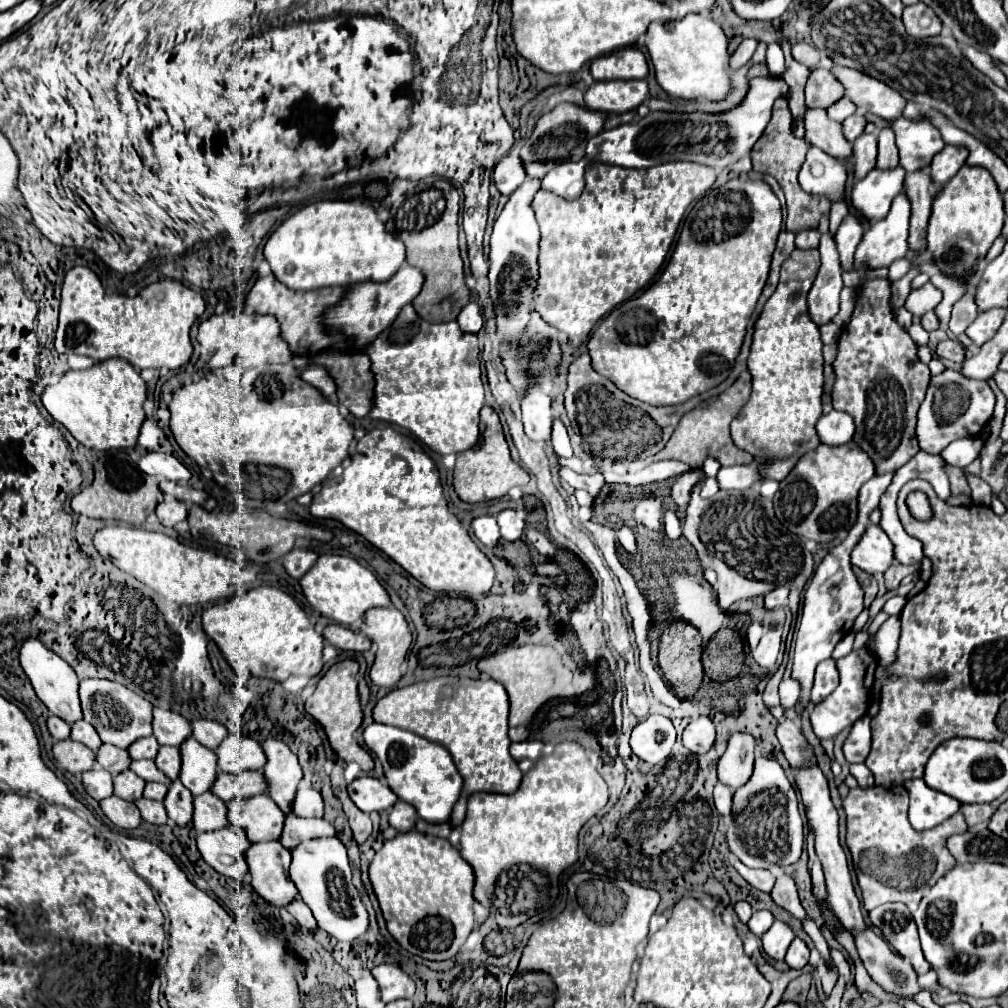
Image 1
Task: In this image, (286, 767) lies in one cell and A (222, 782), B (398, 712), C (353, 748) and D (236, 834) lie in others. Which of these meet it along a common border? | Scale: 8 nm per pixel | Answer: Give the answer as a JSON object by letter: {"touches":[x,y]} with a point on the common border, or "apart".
{"A":{"touches":[266,781]},"B":"apart","C":"apart","D":"apart"}

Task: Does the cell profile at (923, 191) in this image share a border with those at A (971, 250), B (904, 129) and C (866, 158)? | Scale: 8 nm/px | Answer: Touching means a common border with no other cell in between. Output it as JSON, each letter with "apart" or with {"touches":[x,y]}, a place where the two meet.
{"A":{"touches":[930,210]},"B":{"touches":[917,169]},"C":"apart"}

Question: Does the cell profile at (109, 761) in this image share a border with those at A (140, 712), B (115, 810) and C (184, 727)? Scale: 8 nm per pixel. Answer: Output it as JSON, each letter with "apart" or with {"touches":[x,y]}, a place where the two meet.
{"A":{"touches":[115,745]},"B":"apart","C":"apart"}

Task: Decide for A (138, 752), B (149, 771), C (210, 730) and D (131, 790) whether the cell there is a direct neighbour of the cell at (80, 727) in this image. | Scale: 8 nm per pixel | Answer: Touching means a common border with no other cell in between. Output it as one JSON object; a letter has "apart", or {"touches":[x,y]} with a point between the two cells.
{"A":"apart","B":"apart","C":"apart","D":"apart"}

